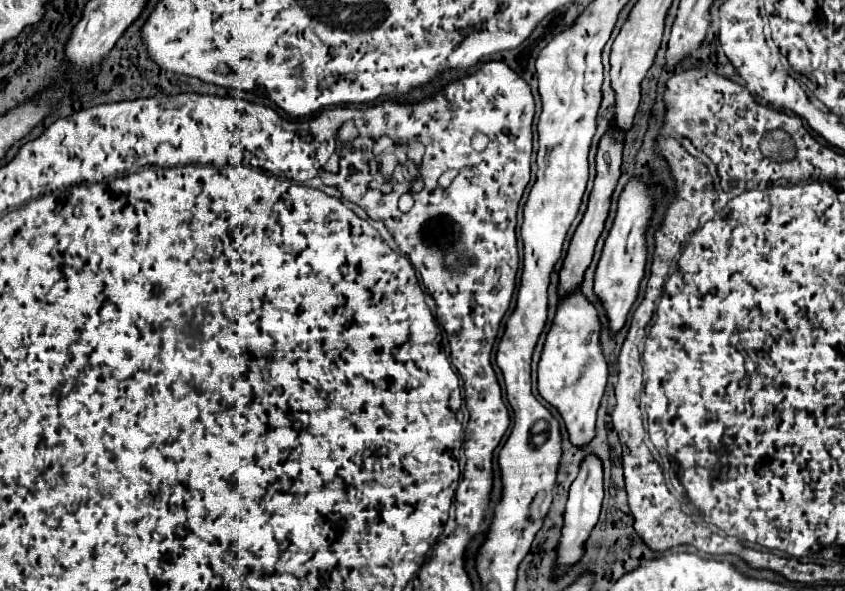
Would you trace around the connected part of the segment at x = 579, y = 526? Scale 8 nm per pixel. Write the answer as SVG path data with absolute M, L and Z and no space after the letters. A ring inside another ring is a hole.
M589 453L585 455L585 459L581 461L579 467L579 475L571 485L569 491L569 499L567 499L567 509L565 509L565 525L563 525L563 535L559 541L559 561L557 561L557 575L563 573L565 567L569 567L571 563L575 563L581 557L583 551L583 543L589 537L591 529L595 527L597 519L599 519L599 511L601 511L601 501L603 501L603 461Z

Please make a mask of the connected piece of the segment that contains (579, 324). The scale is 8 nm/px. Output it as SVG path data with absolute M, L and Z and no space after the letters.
M575 287L559 297L557 313L537 365L537 389L545 401L559 409L571 443L577 447L587 445L595 437L595 415L609 377L599 335L601 319L597 305L583 295L581 287Z

